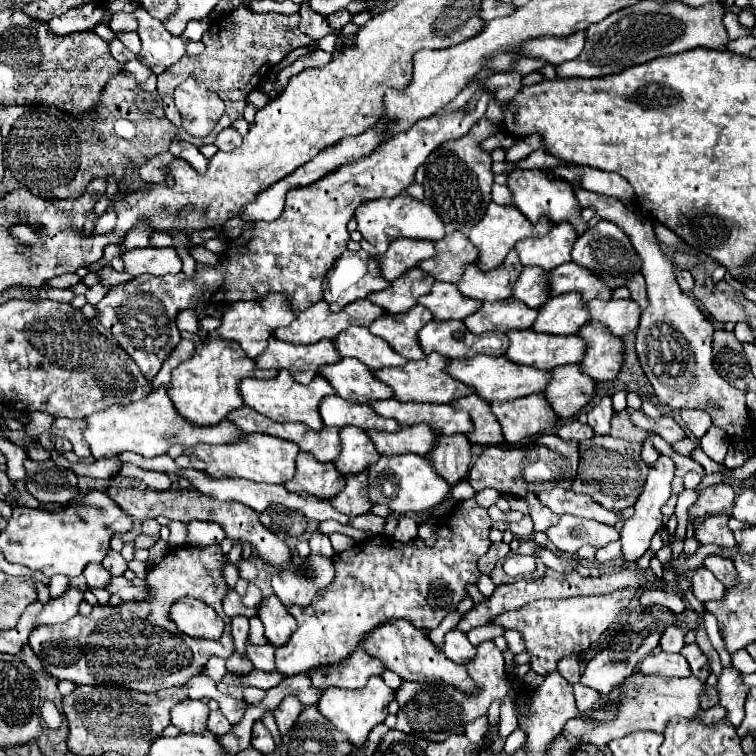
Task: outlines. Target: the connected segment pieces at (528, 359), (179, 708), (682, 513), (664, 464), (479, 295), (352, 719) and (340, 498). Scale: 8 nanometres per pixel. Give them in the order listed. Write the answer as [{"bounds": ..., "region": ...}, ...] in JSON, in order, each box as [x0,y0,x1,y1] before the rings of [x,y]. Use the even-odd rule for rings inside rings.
[{"bounds":[505,329,583,369],"region":[[[531,329],[507,331],[511,341],[505,357],[519,365],[531,365],[535,369],[553,369],[567,363],[577,363],[583,357],[583,339],[577,335],[547,335]]]},{"bounds":[171,699,209,733],"region":[[[185,699],[171,709],[171,723],[181,733],[203,733],[207,731],[207,715],[209,707],[205,703]]]},{"bounds":[675,489,698,540],"region":[[[684,489],[678,495],[677,504],[675,507],[675,515],[678,518],[678,526],[675,532],[675,536],[684,540],[686,537],[686,532],[688,528],[688,508],[695,503],[698,498],[698,494],[693,489]]]},{"bounds":[621,455,675,561],"region":[[[661,455],[649,467],[649,475],[647,475],[647,483],[643,487],[643,493],[639,495],[639,499],[633,505],[635,507],[635,515],[631,519],[627,519],[623,529],[621,529],[621,545],[623,545],[623,559],[625,561],[637,561],[649,549],[649,543],[651,543],[655,531],[663,525],[661,507],[671,497],[671,479],[673,479],[673,475],[675,475],[675,463],[669,457]]]},{"bounds":[457,251,523,301],"region":[[[511,251],[501,267],[491,269],[491,271],[481,271],[475,265],[467,265],[457,289],[471,299],[477,301],[501,301],[511,297],[513,283],[519,277],[523,265],[519,263],[519,257],[515,251]]]},{"bounds":[317,675,395,747],"region":[[[375,675],[361,689],[339,689],[339,687],[331,687],[331,691],[325,691],[321,695],[317,707],[319,707],[321,715],[335,725],[337,731],[341,731],[341,733],[347,735],[347,739],[349,739],[349,743],[353,747],[361,747],[367,741],[371,729],[375,725],[379,725],[379,723],[385,721],[385,717],[389,713],[387,711],[387,705],[393,699],[395,699],[395,691],[391,687],[387,687],[385,681],[379,675]]]},{"bounds":[331,473,371,517],"region":[[[355,473],[355,475],[345,475],[345,489],[335,495],[331,501],[331,505],[339,511],[345,513],[349,517],[357,517],[363,515],[371,509],[371,503],[367,503],[367,473]]]}]

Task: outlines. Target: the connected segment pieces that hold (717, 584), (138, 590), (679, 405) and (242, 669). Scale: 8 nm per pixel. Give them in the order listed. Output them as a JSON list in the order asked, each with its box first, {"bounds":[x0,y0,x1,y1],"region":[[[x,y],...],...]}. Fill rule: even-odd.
[{"bounds":[691,567,725,603],"region":[[[699,567],[699,571],[693,573],[691,577],[691,589],[693,589],[693,595],[705,603],[705,601],[711,601],[711,599],[721,599],[723,593],[725,593],[725,587],[723,583],[707,569],[707,567]]]},{"bounds":[105,577,147,601],"region":[[[111,577],[109,585],[105,587],[111,595],[119,595],[123,601],[141,601],[147,597],[147,583],[141,579],[125,579],[125,577]]]},{"bounds":[575,187,753,439],"region":[[[575,187],[575,193],[579,195],[581,207],[595,207],[597,215],[601,219],[613,221],[619,225],[639,251],[639,257],[643,261],[643,277],[647,281],[647,295],[649,295],[649,307],[641,313],[641,323],[637,327],[635,337],[635,349],[639,363],[651,381],[657,399],[671,407],[671,409],[705,409],[709,411],[711,405],[721,405],[721,413],[713,413],[713,421],[721,425],[729,437],[745,439],[751,437],[753,431],[749,431],[749,413],[745,405],[745,393],[737,387],[731,387],[725,379],[719,377],[719,373],[713,369],[713,355],[711,355],[711,341],[713,341],[713,323],[707,321],[707,317],[701,313],[697,303],[685,295],[675,279],[675,267],[673,261],[661,251],[655,233],[653,223],[645,219],[641,213],[625,207],[619,199],[599,195],[585,191],[581,187]]]},{"bounds":[227,651,253,675],"region":[[[233,651],[233,655],[227,659],[227,669],[233,671],[233,673],[239,673],[239,675],[245,675],[253,669],[253,665],[247,657],[239,655],[239,651]]]}]

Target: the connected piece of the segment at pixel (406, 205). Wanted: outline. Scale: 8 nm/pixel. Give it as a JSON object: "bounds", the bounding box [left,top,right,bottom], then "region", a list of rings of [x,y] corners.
{"bounds":[357,193,445,251],"region":[[[401,193],[391,199],[375,199],[375,201],[363,201],[357,211],[357,229],[361,235],[377,247],[377,251],[385,251],[391,239],[397,237],[409,237],[409,239],[427,239],[427,241],[439,241],[445,237],[445,223],[439,219],[439,215],[427,207],[425,201],[413,199],[407,193]]]}

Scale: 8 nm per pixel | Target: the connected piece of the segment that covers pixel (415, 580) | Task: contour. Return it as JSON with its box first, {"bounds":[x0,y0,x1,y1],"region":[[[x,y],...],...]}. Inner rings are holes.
{"bounds":[275,499,491,677],"region":[[[467,499],[459,503],[453,513],[449,515],[447,523],[439,529],[437,533],[437,543],[433,547],[427,547],[421,539],[413,539],[409,543],[395,541],[387,535],[373,535],[361,545],[355,545],[349,551],[337,553],[333,557],[335,565],[335,579],[323,593],[323,599],[315,599],[309,607],[287,607],[287,611],[297,619],[299,627],[291,635],[291,639],[275,649],[275,671],[279,671],[283,677],[291,677],[303,671],[309,671],[317,665],[329,665],[353,651],[363,639],[371,627],[377,627],[379,623],[401,617],[411,621],[417,629],[429,627],[435,629],[449,611],[457,607],[457,603],[465,597],[465,585],[467,583],[477,583],[479,579],[479,569],[477,569],[477,559],[487,553],[491,541],[489,541],[489,527],[491,519],[483,507],[475,503],[475,499]]]}

